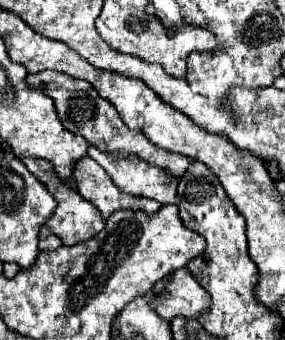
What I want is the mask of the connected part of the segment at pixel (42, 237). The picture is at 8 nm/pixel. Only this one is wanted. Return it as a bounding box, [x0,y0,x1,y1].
[39,226,63,250]

